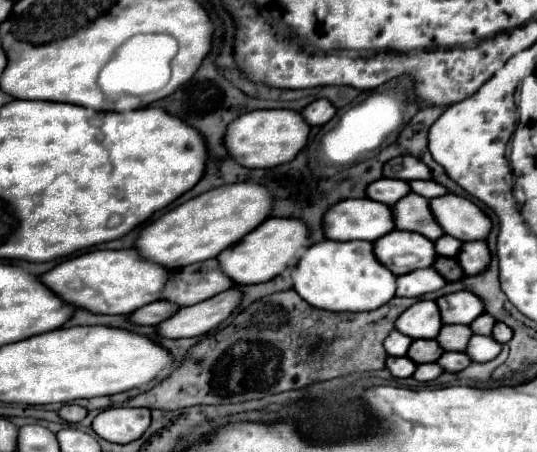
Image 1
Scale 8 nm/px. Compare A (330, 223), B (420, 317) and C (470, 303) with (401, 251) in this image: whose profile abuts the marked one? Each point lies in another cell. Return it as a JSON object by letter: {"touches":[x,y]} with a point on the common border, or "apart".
{"A":{"touches":[382,235]},"B":"apart","C":"apart"}

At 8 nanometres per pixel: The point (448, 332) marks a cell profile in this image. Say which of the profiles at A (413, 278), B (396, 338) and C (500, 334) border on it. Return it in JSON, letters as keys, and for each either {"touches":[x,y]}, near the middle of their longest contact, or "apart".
{"A":"apart","B":"apart","C":"apart"}

